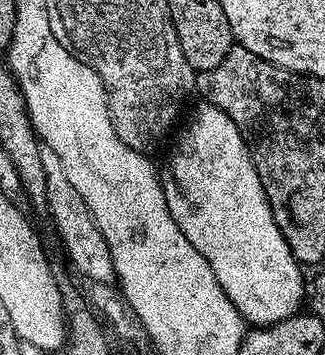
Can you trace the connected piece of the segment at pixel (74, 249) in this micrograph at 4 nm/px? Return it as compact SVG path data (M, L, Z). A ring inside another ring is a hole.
M46 147L40 148L41 167L45 171L45 191L47 192L46 212L51 212L51 221L59 232L59 239L64 249L71 256L71 261L88 277L91 283L111 283L116 280L113 259L101 231L95 225L91 212L85 207L81 195L69 183L69 175L65 175L65 167L61 167L61 159L57 159L57 151Z

